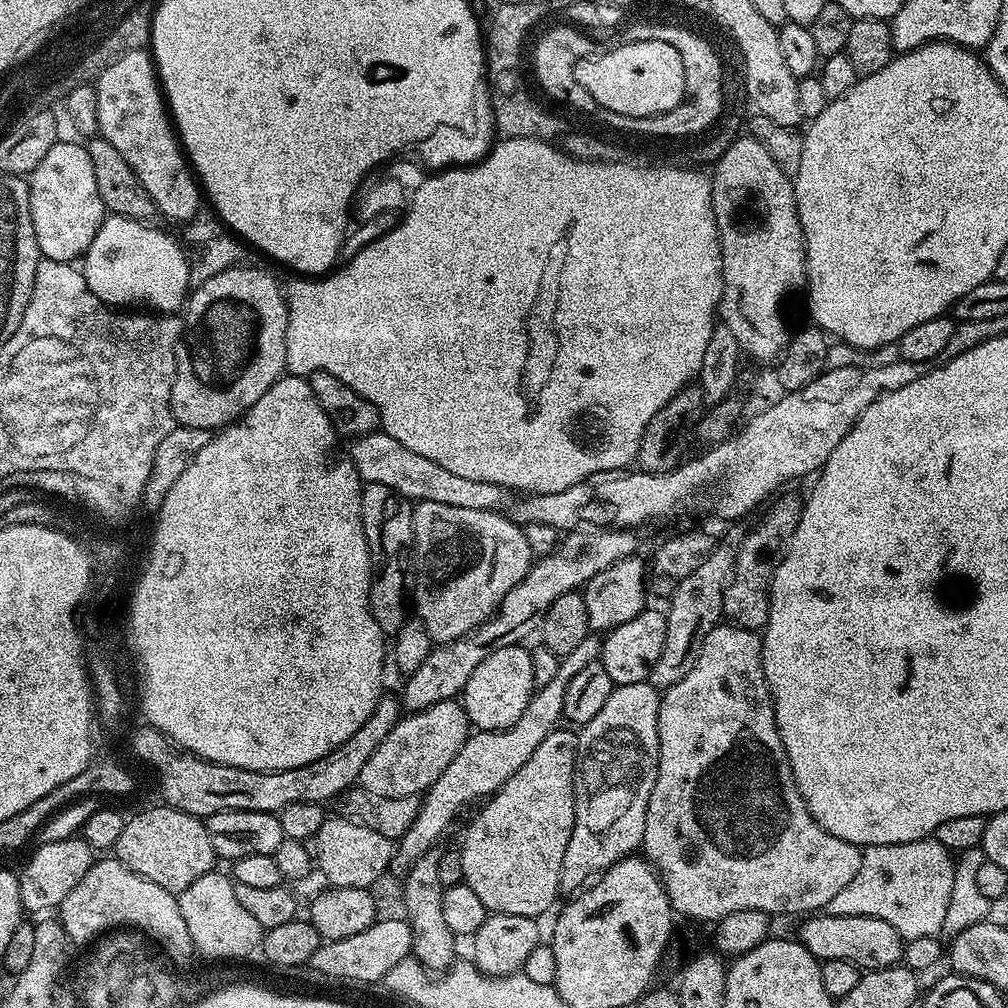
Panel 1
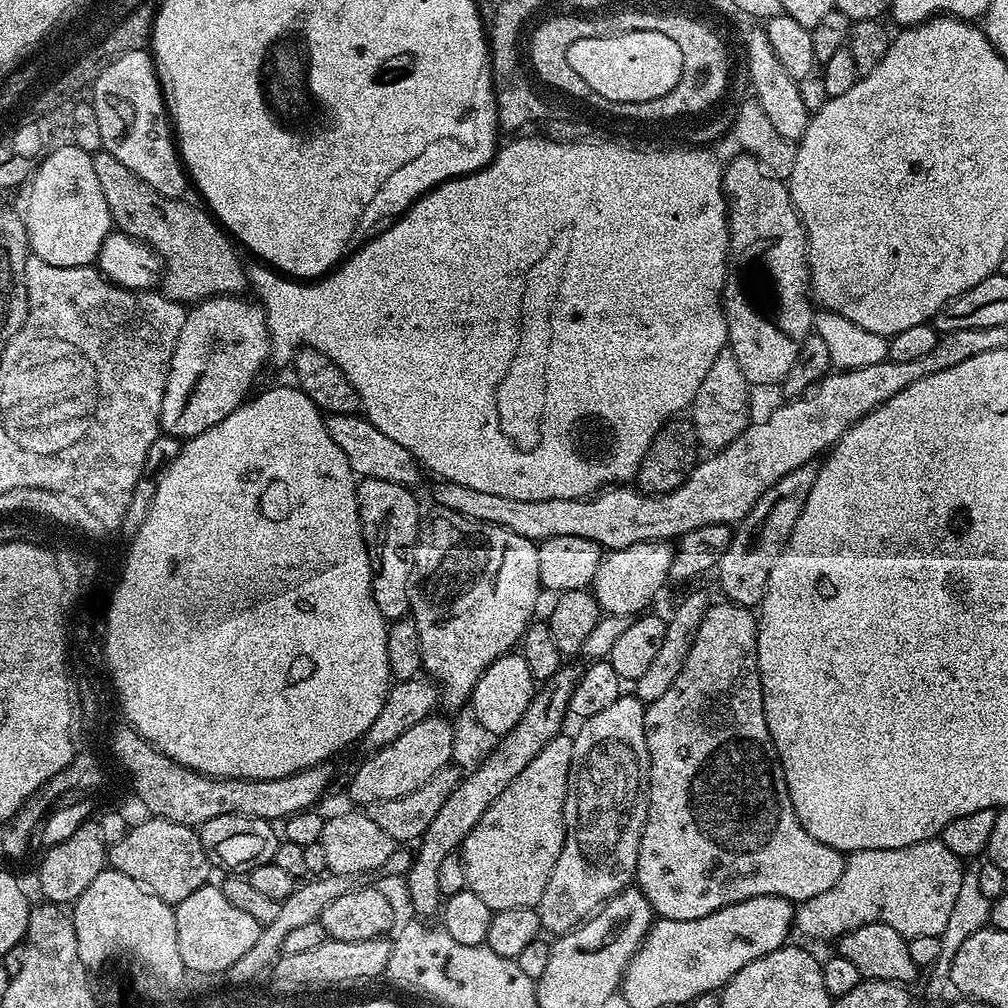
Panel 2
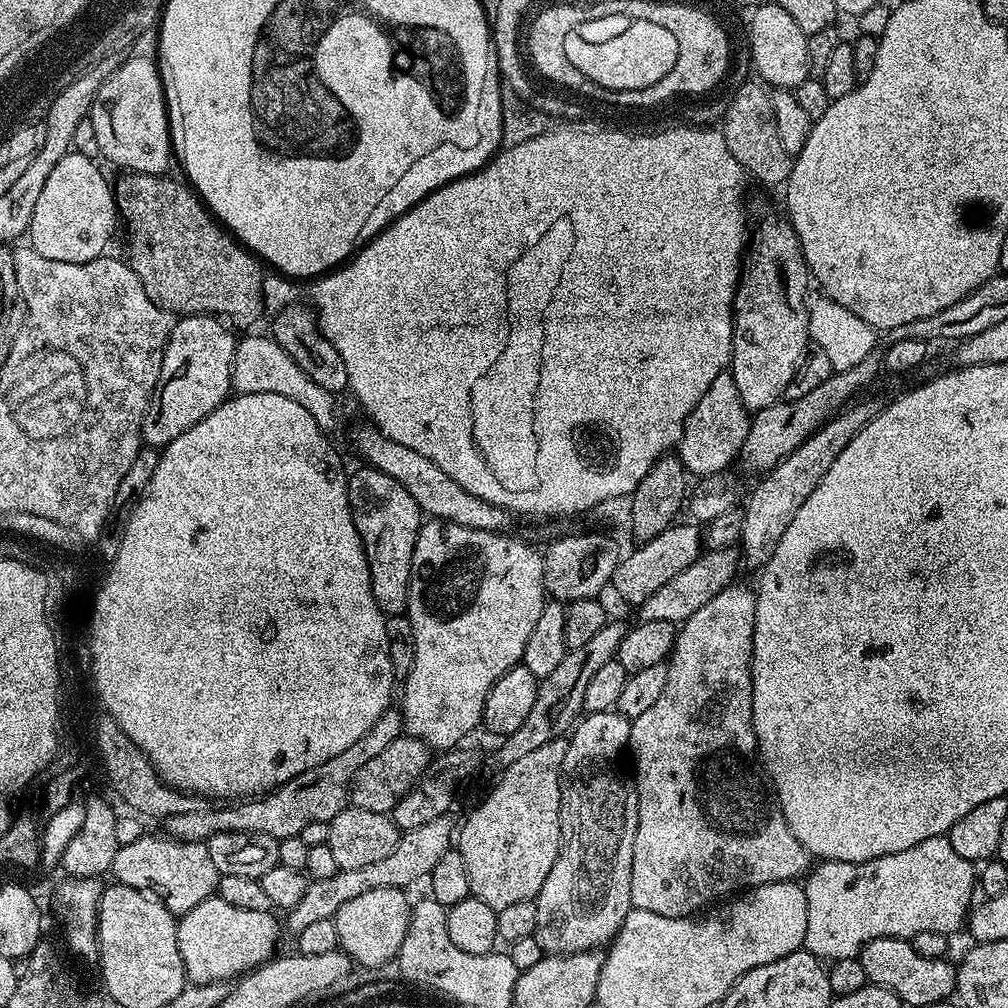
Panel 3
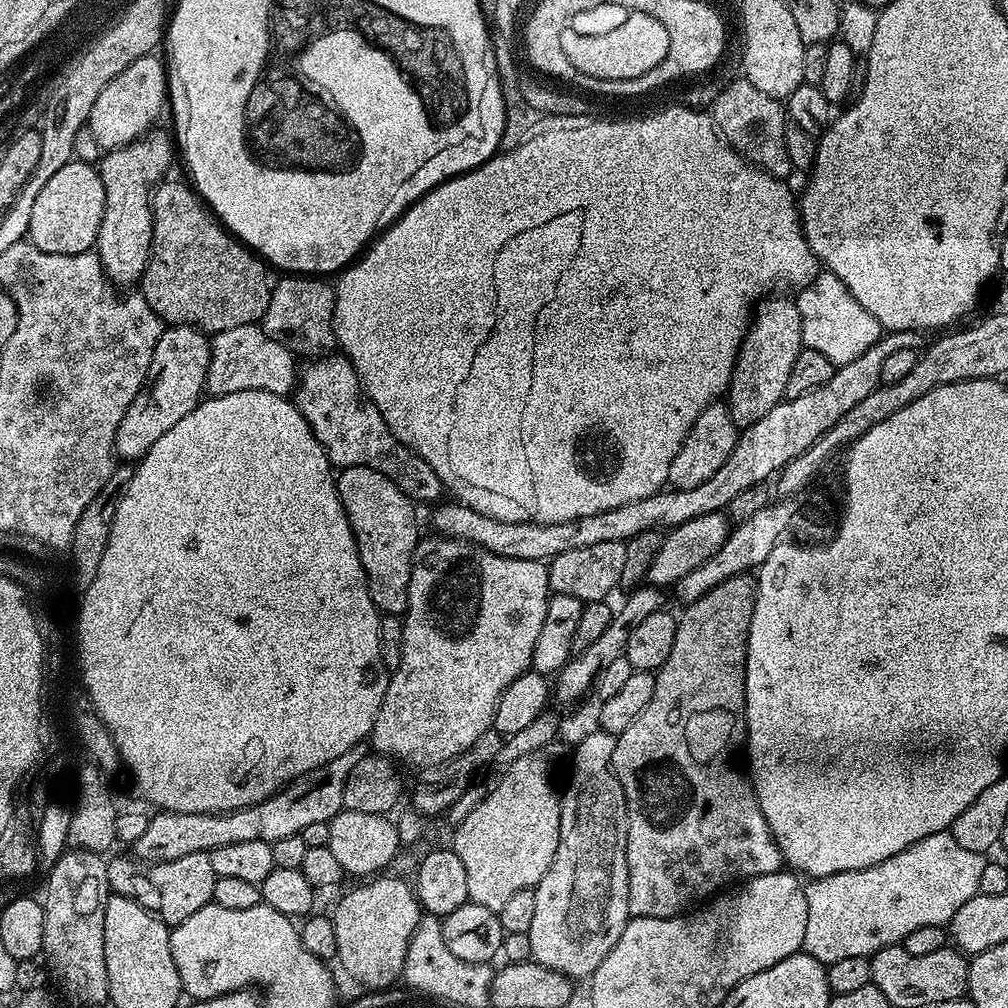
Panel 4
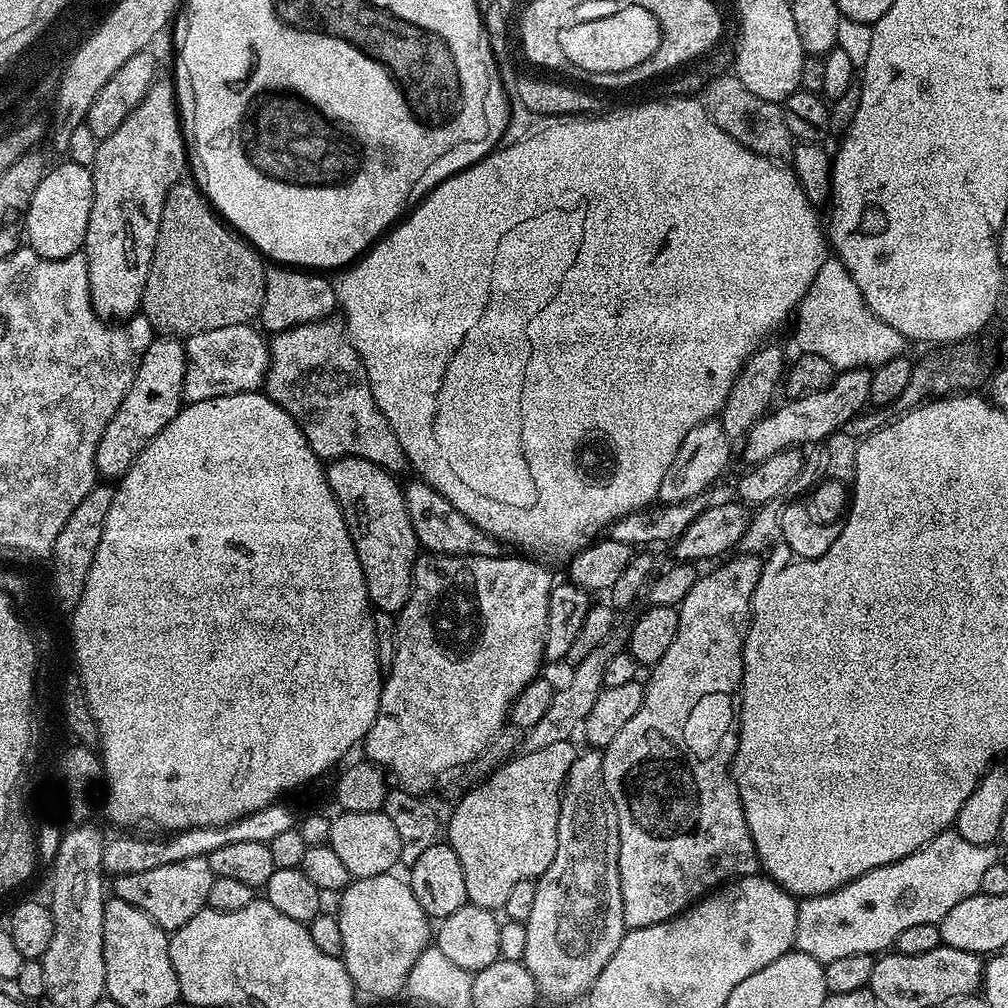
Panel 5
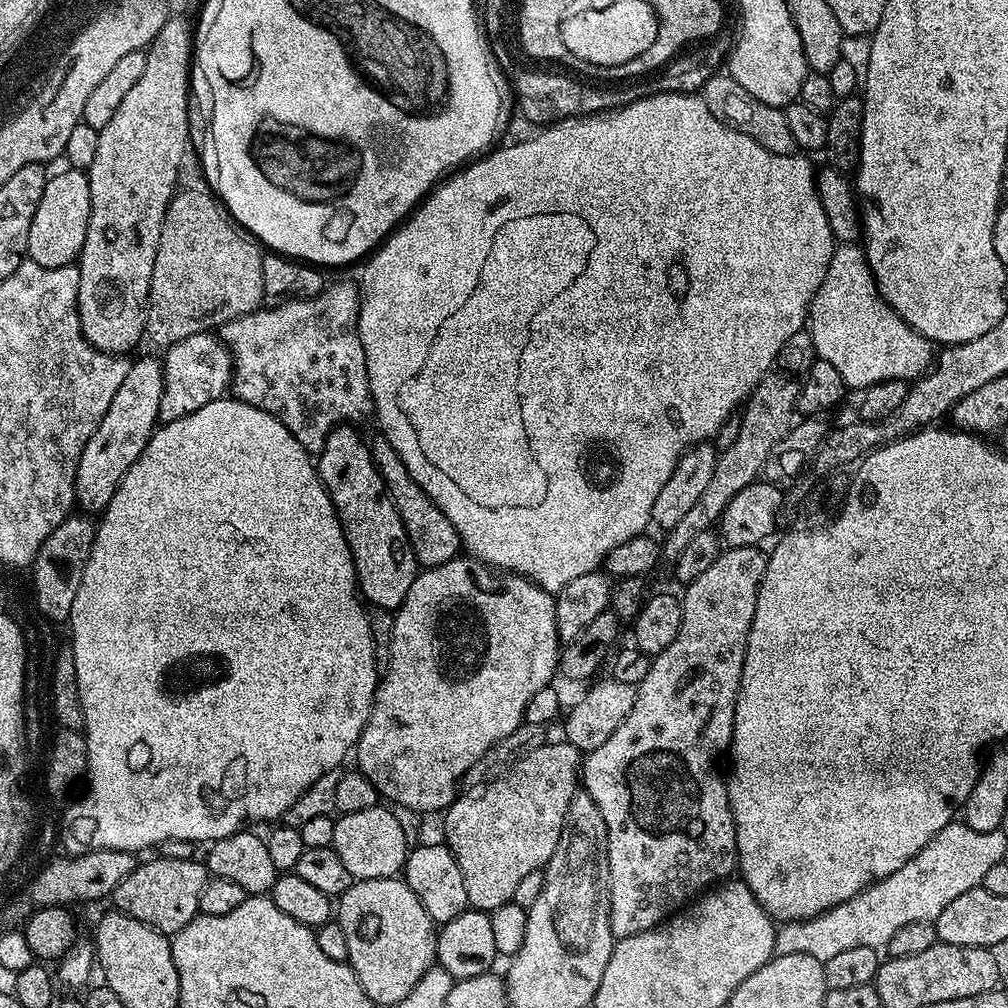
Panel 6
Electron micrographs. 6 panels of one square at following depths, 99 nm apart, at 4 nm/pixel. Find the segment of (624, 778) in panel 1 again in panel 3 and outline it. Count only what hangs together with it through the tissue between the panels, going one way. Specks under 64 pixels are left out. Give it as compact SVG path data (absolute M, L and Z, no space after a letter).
M590 712L571 729L567 737L568 749L560 781L560 853L535 899L538 922L534 934L545 953L573 956L576 952L599 949L599 944L604 946L615 940L626 914L633 909L630 870L638 810L633 789L629 785L627 788L623 778L616 773L620 768L620 759L623 756L625 759L631 729L628 717L621 712Z

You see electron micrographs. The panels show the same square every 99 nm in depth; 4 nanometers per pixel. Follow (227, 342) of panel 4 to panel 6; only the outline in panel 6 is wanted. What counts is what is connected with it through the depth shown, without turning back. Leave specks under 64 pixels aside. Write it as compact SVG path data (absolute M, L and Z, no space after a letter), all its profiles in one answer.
M212 332L190 334L190 338L182 338L182 342L170 345L163 355L164 389L160 407L161 421L177 420L186 414L194 414L194 410L202 410L206 402L221 399L232 387L234 361L219 335Z

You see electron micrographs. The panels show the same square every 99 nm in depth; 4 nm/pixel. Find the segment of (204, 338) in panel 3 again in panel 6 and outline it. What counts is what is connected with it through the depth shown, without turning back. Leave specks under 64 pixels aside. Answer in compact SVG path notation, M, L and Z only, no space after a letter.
M144 356L129 363L126 379L122 386L118 386L118 394L114 394L110 410L106 410L102 422L98 422L98 430L90 434L90 442L86 442L86 450L82 450L82 458L78 462L76 504L84 507L81 509L85 513L103 513L110 498L114 498L126 470L134 466L141 450L147 446L160 420L163 389L164 365L157 357L155 360L152 356Z

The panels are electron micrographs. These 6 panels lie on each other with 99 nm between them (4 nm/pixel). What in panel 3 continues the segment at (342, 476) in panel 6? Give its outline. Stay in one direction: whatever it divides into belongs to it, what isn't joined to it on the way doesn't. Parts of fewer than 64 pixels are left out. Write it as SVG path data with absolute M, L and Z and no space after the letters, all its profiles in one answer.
M360 466L348 478L348 501L354 518L354 526L362 538L364 553L368 559L368 565L372 571L372 589L374 590L374 602L378 602L381 612L385 617L401 615L408 606L408 587L412 577L412 555L414 554L414 542L420 533L422 513L420 508L410 498L410 494L390 474L382 474L377 468Z

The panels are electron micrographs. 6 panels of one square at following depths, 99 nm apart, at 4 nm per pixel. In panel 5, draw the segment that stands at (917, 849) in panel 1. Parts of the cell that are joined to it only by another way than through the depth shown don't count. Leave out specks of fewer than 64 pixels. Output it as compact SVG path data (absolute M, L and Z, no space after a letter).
M955 830L938 833L933 840L926 842L918 850L914 850L914 854L910 854L901 860L890 862L886 866L878 866L874 870L870 870L866 874L862 874L858 878L854 878L848 884L836 889L835 892L827 892L821 896L805 896L797 903L796 913L798 914L798 926L796 927L795 951L802 954L810 954L818 963L825 965L834 962L834 958L846 958L846 954L884 954L893 947L892 944L899 938L900 932L908 932L911 928L916 928L919 924L939 925L942 918L946 918L946 914L950 914L950 910L954 910L954 906L958 906L958 902L962 902L962 898L970 898L975 892L980 891L982 886L982 877L986 874L986 870L990 870L990 866L998 863L996 856L997 849L991 844L975 844L974 842L966 842L966 838L962 838L962 834L958 834Z

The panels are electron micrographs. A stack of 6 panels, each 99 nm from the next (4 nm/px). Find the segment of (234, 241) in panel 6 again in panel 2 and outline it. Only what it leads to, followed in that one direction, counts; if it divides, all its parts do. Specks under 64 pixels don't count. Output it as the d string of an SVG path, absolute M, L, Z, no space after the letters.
M101 150L95 153L92 161L94 174L98 174L98 186L102 186L106 206L112 215L113 225L126 235L141 240L156 253L162 265L164 295L177 300L179 304L191 306L212 296L235 296L243 293L243 288L249 287L246 264L240 261L240 256L236 253L237 245L230 239L229 233L203 207L195 208L194 205L187 204L187 199L184 198L158 194L158 190L142 182L142 178L138 178L130 170L126 170L126 166L122 166L122 162L118 162L118 158L114 158L108 152Z

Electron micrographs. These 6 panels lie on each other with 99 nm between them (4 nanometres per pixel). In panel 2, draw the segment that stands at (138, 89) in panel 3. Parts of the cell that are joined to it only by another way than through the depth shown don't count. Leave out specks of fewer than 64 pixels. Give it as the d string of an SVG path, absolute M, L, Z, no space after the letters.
M132 49L115 58L111 68L103 71L92 83L90 103L94 106L94 114L98 114L103 151L118 158L126 170L142 178L142 182L158 190L158 194L173 198L185 195L184 187L189 187L190 180L180 159L166 92L151 51Z

